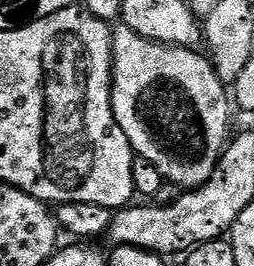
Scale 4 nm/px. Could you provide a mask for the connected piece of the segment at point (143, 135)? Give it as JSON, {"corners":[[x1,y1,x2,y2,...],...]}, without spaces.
{"corners":[[123,24,114,30,112,107,118,124,122,132,126,132,126,140,130,140,133,151,150,160,150,164,154,164,171,185,173,182,176,186,184,186,180,188,185,191,197,190,212,179,233,133,234,102,229,87,218,77,211,61,205,55,203,58,200,52,187,46,171,47,152,42]]}

